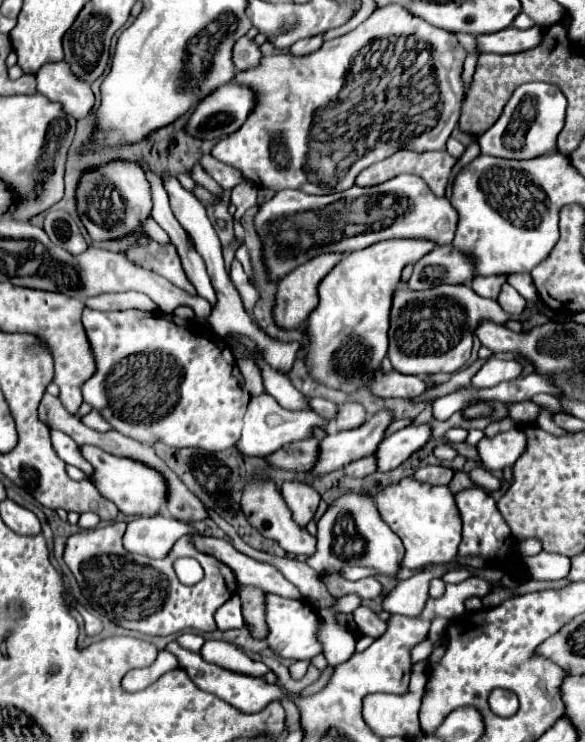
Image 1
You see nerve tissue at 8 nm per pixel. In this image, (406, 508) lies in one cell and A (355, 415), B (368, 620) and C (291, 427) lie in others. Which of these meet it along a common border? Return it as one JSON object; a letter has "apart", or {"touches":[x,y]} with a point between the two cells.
{"A":"apart","B":"apart","C":"apart"}

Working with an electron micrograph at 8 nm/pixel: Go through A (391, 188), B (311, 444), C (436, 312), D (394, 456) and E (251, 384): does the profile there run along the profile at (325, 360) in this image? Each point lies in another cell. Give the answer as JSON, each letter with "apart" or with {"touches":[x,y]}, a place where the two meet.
{"A":{"touches":[392,238]},"B":"apart","C":{"touches":[391,305]},"D":"apart","E":"apart"}

